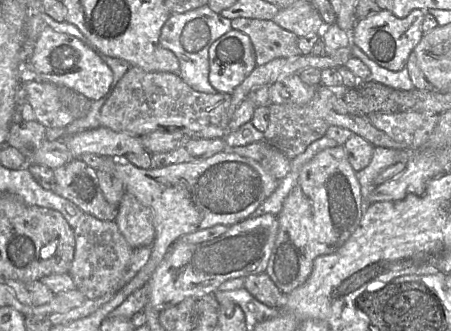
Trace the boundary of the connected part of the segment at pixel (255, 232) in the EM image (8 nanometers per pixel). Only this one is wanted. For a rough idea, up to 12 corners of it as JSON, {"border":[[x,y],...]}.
{"border":[[264,214],[202,243],[178,240],[147,282],[162,311],[265,272]]}

